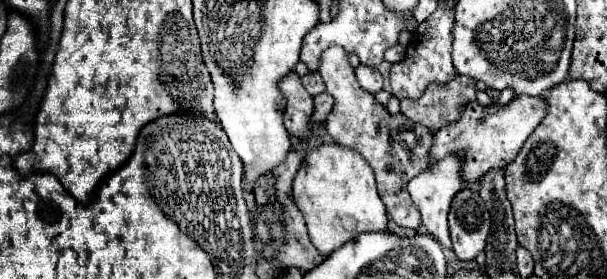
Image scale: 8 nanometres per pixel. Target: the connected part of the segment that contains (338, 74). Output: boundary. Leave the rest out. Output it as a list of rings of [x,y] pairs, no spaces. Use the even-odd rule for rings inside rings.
[[[329,46],[319,60],[319,74],[327,86],[327,92],[335,98],[335,106],[327,116],[327,134],[335,144],[357,150],[373,168],[377,178],[377,190],[387,206],[389,216],[401,228],[419,228],[421,218],[415,210],[407,182],[421,174],[427,166],[427,150],[431,148],[431,132],[425,126],[411,122],[403,114],[389,114],[371,92],[363,90],[357,80],[353,66],[349,64],[349,54],[341,46]]]

